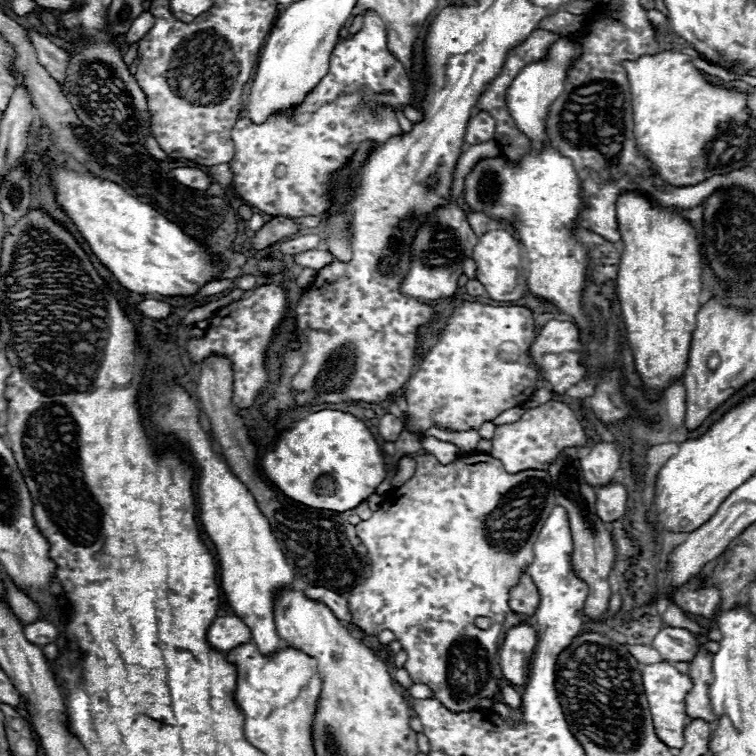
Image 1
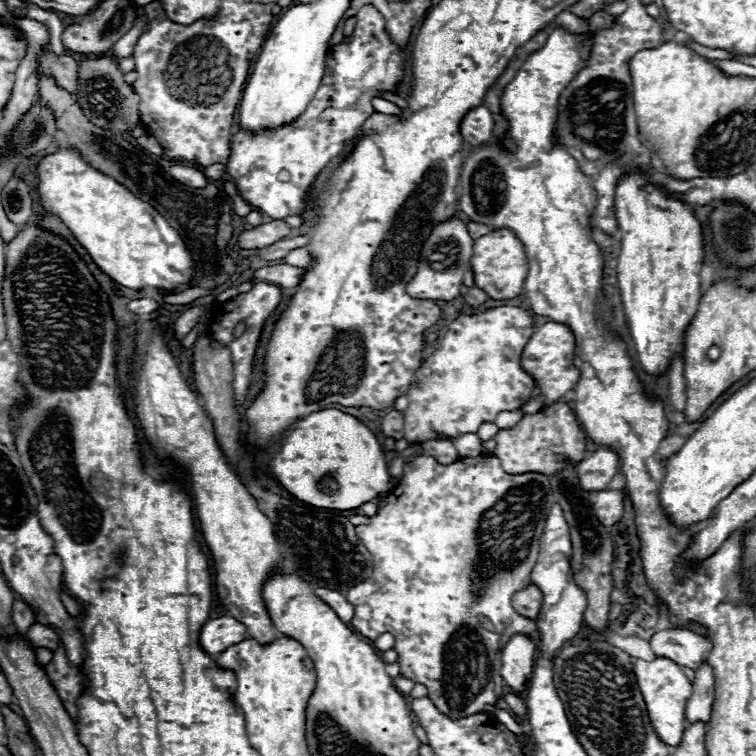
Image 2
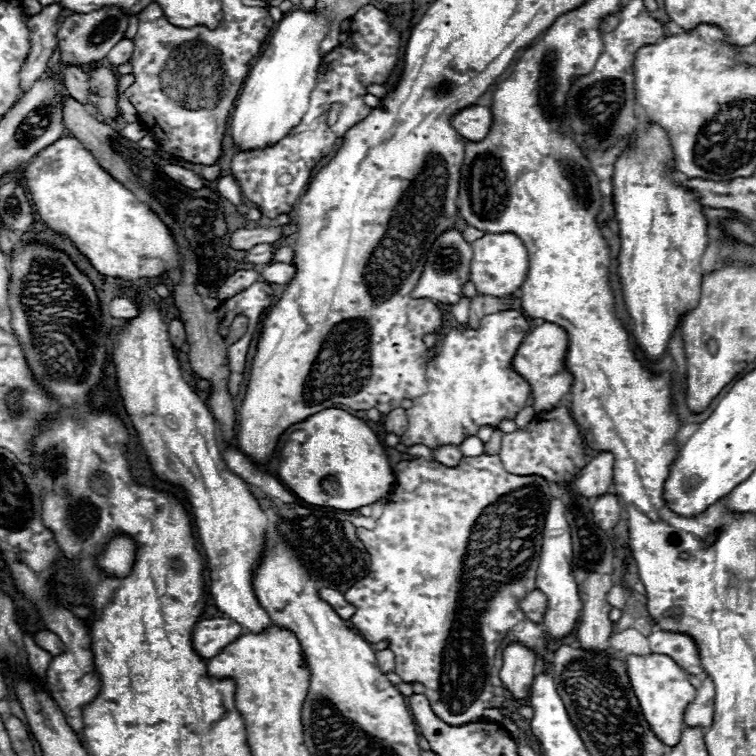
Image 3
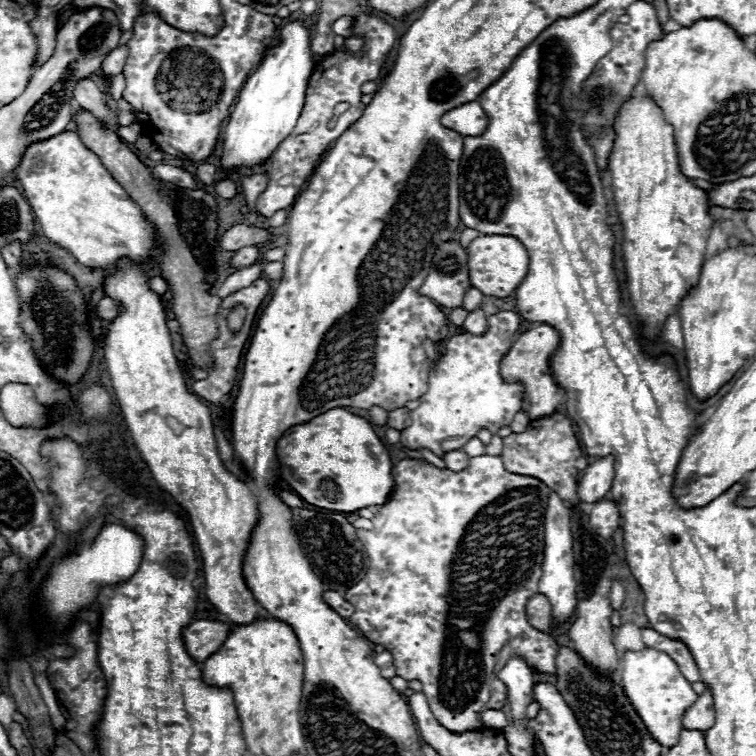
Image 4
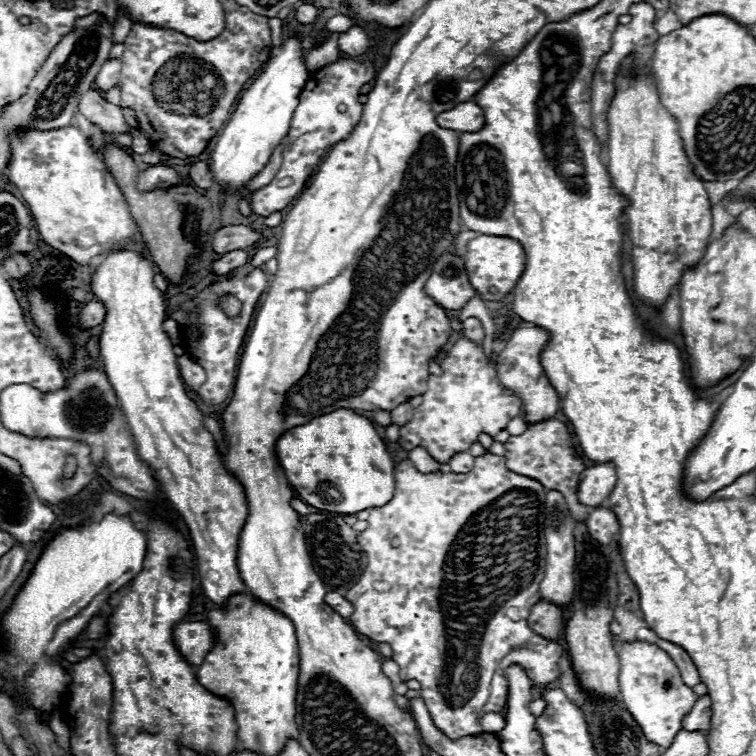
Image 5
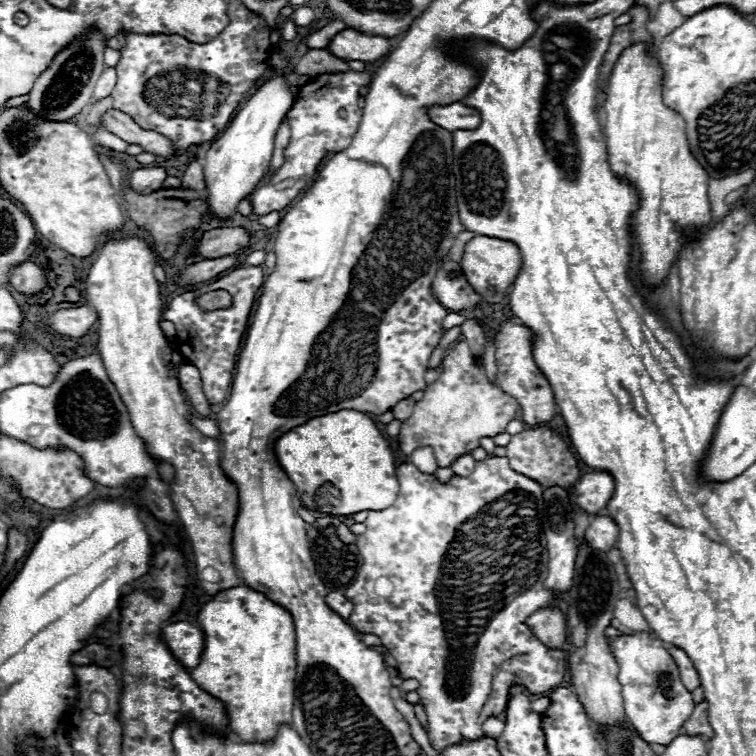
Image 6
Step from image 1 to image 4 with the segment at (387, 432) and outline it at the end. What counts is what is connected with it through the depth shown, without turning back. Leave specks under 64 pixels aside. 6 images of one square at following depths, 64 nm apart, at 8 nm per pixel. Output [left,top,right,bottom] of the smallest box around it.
[386,408,410,430]

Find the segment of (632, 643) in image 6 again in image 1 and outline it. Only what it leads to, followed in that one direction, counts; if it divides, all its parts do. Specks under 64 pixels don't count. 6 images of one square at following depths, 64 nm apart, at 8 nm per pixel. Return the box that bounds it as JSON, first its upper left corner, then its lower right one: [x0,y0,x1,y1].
[642,662,692,748]

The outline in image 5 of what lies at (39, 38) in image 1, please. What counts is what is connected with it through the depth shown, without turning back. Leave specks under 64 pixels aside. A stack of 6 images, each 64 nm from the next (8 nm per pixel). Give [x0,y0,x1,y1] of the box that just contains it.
[80,88,130,132]

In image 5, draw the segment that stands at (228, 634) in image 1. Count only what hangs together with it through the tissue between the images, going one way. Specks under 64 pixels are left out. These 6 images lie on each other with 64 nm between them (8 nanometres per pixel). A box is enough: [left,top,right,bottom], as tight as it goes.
[174,622,216,666]

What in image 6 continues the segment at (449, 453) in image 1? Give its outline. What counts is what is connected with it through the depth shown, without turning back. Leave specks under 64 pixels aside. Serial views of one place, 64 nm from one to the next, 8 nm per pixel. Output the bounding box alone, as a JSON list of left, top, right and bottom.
[452,454,476,476]

